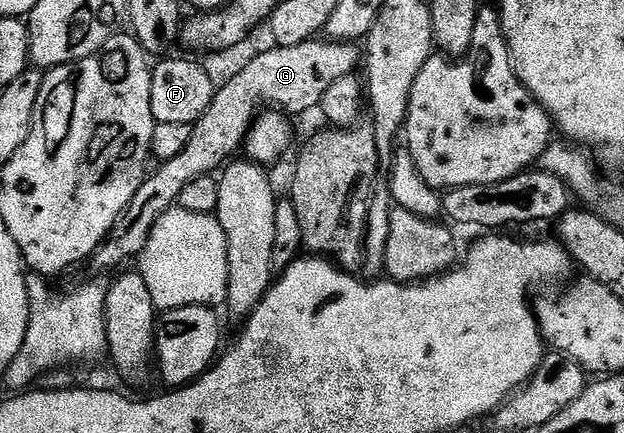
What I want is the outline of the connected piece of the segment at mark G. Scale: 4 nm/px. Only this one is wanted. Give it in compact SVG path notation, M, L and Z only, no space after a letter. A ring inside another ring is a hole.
M329 39L305 41L296 47L277 45L274 50L252 60L240 75L215 92L208 111L204 111L204 115L200 115L200 119L193 124L188 147L184 147L180 155L161 162L157 166L159 169L155 173L153 170L143 181L140 191L132 195L132 203L128 203L105 243L94 252L92 265L98 269L114 269L129 257L137 258L152 235L156 219L177 206L180 191L184 191L192 179L217 174L237 154L234 152L243 148L246 134L263 108L262 101L271 110L286 115L317 110L324 91L328 91L336 79L344 79L344 75L354 73L357 65L359 68L360 49L357 44Z

